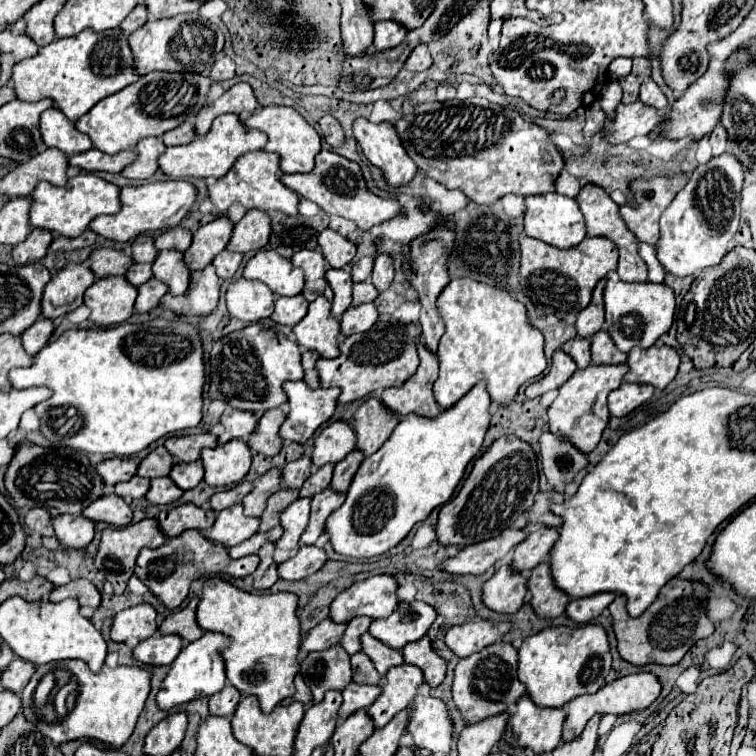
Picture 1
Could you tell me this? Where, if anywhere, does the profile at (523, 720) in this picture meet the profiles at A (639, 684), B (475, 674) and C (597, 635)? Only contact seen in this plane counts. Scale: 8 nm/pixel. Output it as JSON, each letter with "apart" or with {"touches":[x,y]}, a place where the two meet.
{"A":{"touches":[562,724]},"B":{"touches":[515,703]},"C":{"touches":[541,707]}}

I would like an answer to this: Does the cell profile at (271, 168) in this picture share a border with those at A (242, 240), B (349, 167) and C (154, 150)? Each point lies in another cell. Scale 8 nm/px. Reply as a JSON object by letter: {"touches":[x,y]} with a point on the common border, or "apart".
{"A":{"touches":[256,209]},"B":{"touches":[288,187]},"C":"apart"}

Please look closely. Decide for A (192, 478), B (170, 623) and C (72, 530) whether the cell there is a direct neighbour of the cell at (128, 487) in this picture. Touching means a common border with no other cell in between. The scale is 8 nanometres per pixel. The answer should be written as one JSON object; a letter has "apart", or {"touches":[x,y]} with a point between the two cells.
{"A":"apart","B":"apart","C":"apart"}

